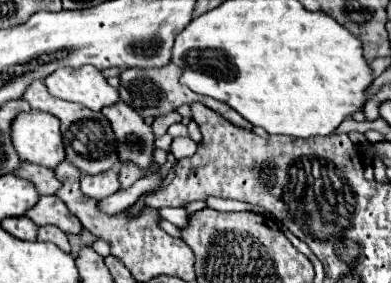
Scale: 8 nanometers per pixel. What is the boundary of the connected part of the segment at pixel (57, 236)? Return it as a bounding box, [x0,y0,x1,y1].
[38,225,70,253]

